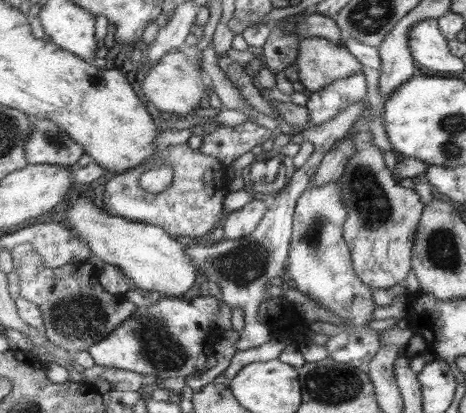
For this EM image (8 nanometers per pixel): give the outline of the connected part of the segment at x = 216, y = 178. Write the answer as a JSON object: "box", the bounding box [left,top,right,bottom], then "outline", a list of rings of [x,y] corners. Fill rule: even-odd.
{"box":[101,137,235,241],"outline":[[[184,137],[178,144],[168,145],[162,148],[160,153],[156,153],[156,156],[148,158],[148,161],[144,161],[142,166],[136,166],[135,169],[128,170],[124,173],[113,174],[108,181],[103,182],[105,190],[101,201],[104,205],[104,210],[108,210],[108,214],[132,219],[134,222],[143,222],[163,227],[169,235],[172,235],[172,238],[185,241],[194,241],[195,238],[209,234],[209,232],[215,228],[216,222],[222,220],[223,201],[226,195],[235,187],[235,184],[233,184],[230,179],[227,165],[220,162],[219,158],[205,155],[203,151],[199,149],[192,149],[185,141]],[[164,162],[170,163],[174,170],[170,186],[168,186],[164,192],[158,192],[158,194],[152,194],[152,192],[144,190],[144,188],[140,186],[140,182],[138,182],[140,176],[146,170],[155,168],[159,166],[160,163]]]}

